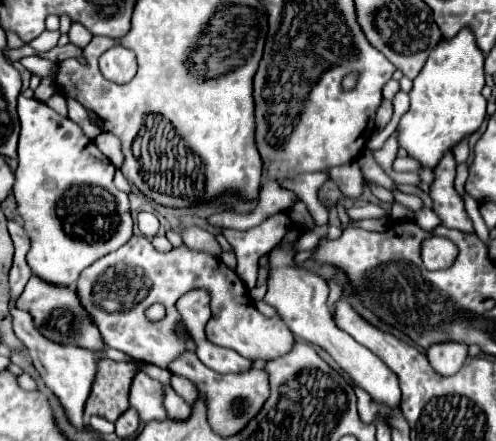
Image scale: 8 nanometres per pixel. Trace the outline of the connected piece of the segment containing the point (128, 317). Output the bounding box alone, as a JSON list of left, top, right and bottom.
[75,236,295,368]

